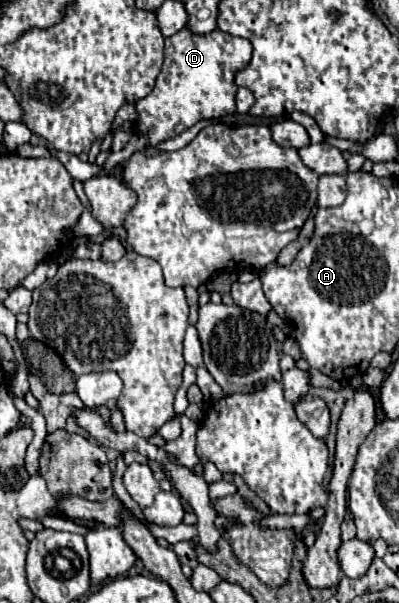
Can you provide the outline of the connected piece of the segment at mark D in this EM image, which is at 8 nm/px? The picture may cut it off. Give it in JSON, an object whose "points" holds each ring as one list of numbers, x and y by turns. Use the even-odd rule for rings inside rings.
{"points":[[184,27,182,31,166,39,164,53,164,67,156,79,152,93,136,103,136,111,140,111,136,133,140,123,140,133,150,139,150,145,158,145,160,141,180,135,202,119,236,113,234,97,238,87,234,83,234,75,250,61,252,45,248,39,228,35,220,29,214,29,210,35,194,35]]}

